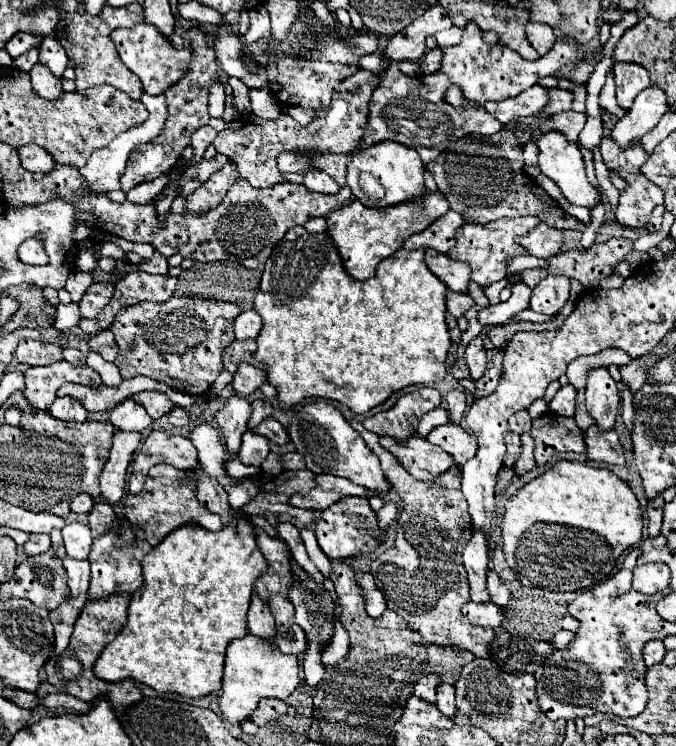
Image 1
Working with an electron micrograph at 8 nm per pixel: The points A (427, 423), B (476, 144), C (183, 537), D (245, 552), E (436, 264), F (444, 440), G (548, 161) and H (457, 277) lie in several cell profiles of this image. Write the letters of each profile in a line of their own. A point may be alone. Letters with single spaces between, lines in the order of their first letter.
A
B
C D
E H
F
G

